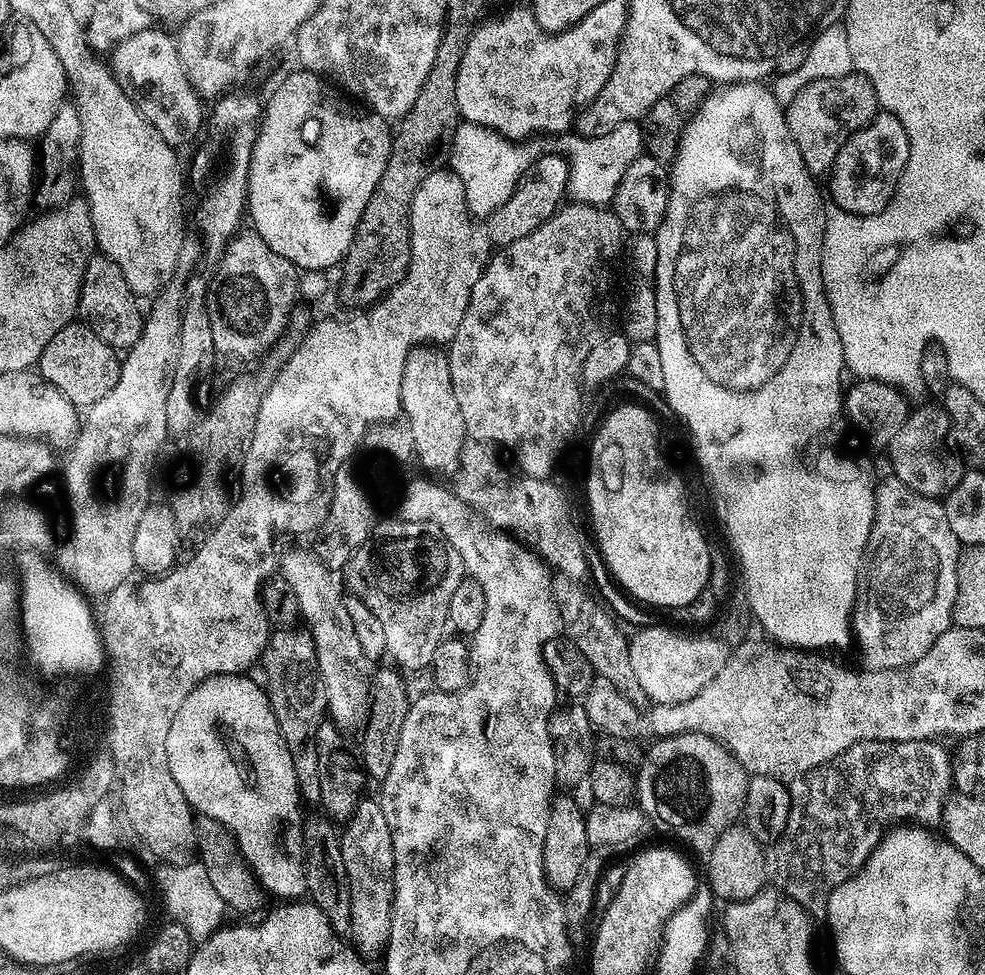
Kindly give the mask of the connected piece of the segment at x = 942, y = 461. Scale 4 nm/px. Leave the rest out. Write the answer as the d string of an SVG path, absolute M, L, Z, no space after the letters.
M928 404L925 408L913 407L906 422L902 422L902 430L894 434L886 449L888 460L892 463L891 475L926 498L946 498L954 490L954 486L962 482L966 471L961 457L950 447L951 432L952 419L948 417L948 411L943 406L936 405L935 408Z

